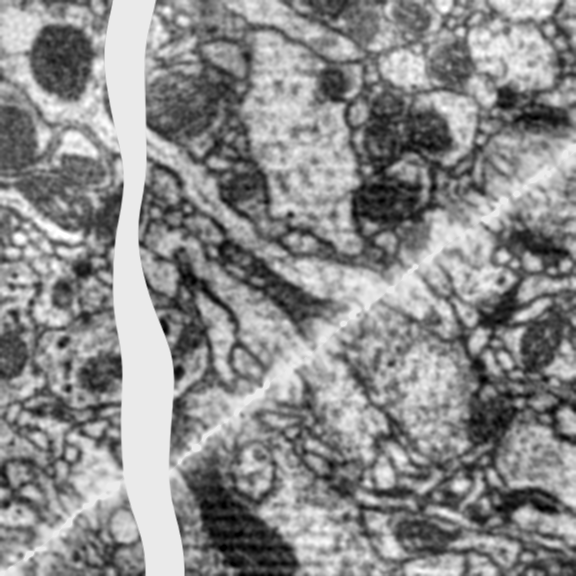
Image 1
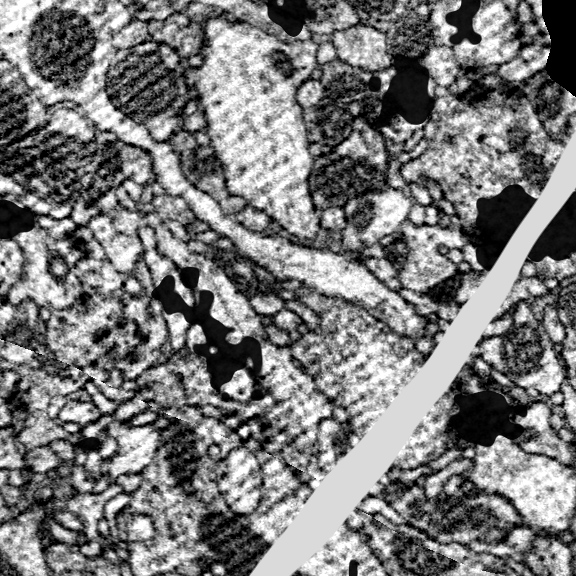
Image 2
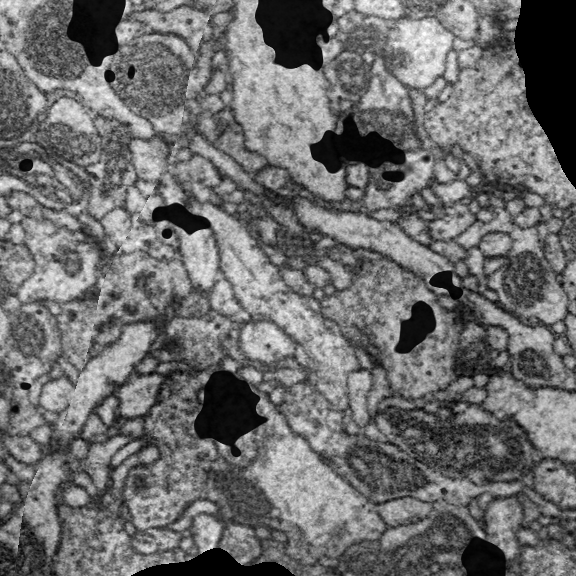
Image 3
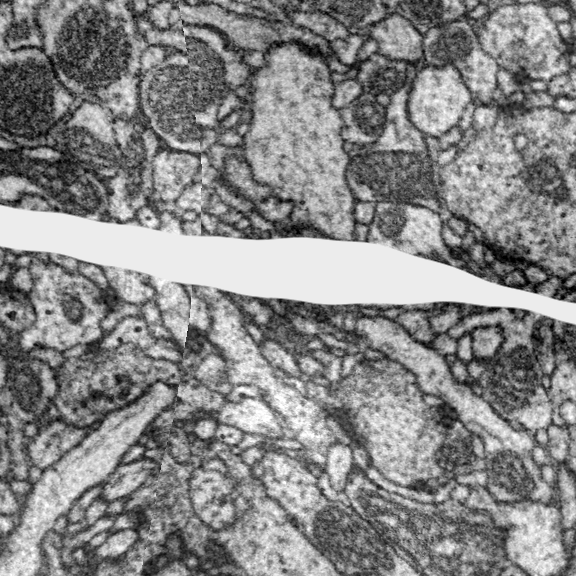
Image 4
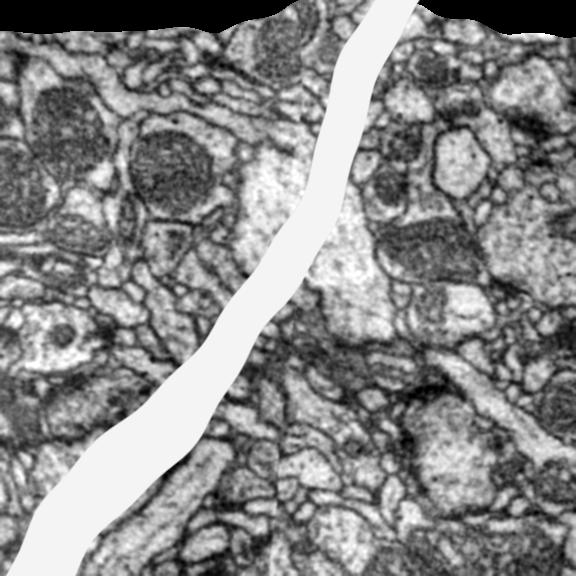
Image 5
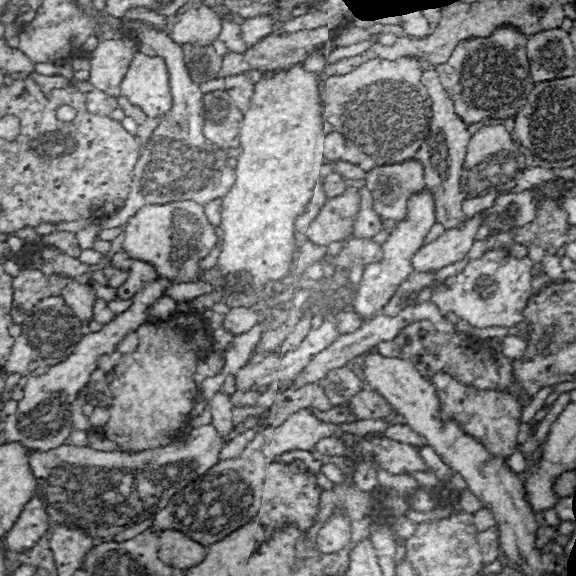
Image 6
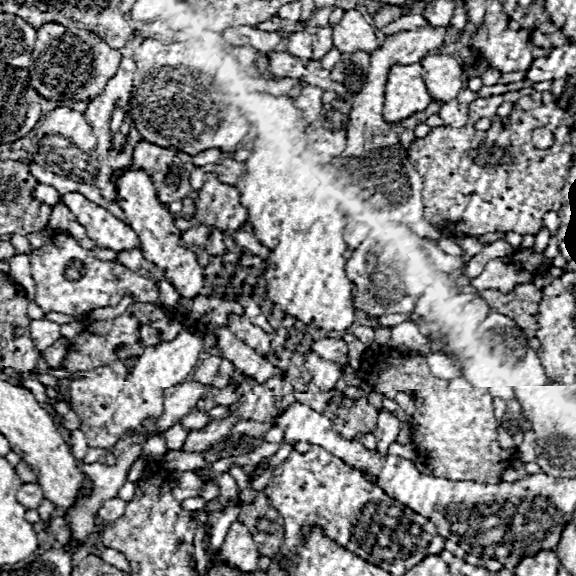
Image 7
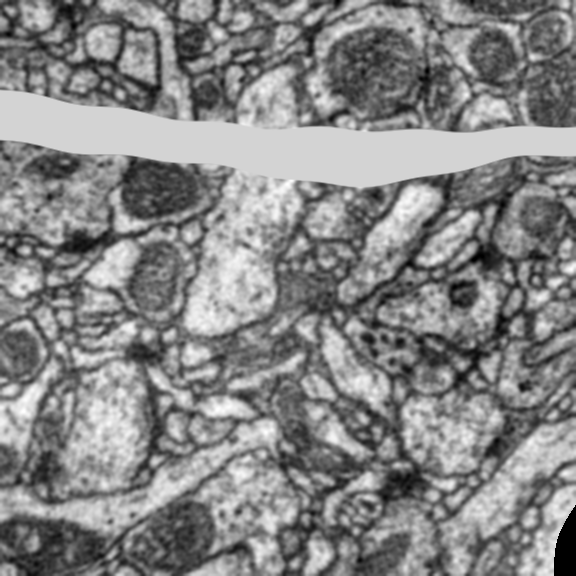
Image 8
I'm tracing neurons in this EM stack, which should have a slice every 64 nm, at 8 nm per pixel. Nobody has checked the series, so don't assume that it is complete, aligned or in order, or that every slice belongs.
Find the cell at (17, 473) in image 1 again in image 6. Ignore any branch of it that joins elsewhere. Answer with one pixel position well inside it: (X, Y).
(564, 486)

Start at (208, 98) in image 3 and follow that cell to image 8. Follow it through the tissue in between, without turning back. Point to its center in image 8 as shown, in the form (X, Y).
(310, 188)

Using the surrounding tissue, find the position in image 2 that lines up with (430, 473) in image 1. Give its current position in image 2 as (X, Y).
(400, 485)

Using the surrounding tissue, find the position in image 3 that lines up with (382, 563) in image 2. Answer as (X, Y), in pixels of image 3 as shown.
(349, 481)

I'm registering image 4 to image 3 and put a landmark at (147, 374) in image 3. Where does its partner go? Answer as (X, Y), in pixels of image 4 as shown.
(126, 464)

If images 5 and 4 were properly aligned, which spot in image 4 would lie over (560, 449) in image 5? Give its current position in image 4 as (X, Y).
(510, 434)

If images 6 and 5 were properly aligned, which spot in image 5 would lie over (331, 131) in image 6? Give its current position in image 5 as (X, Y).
(227, 181)

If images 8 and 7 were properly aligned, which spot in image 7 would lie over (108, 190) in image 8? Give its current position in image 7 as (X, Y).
(425, 177)

